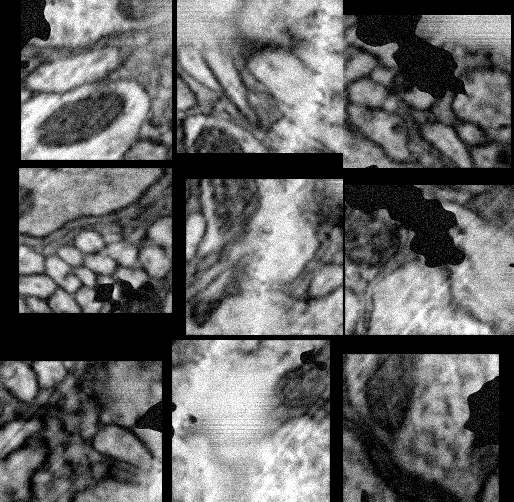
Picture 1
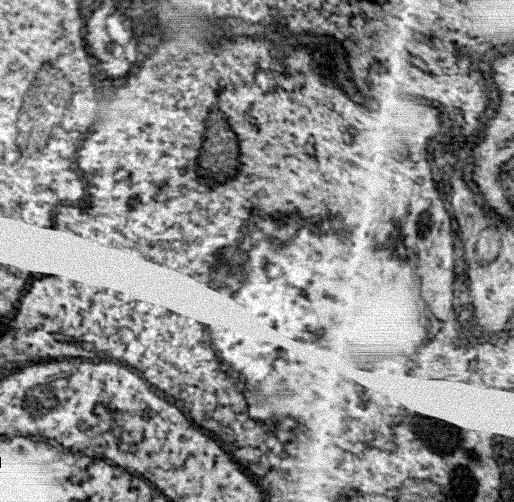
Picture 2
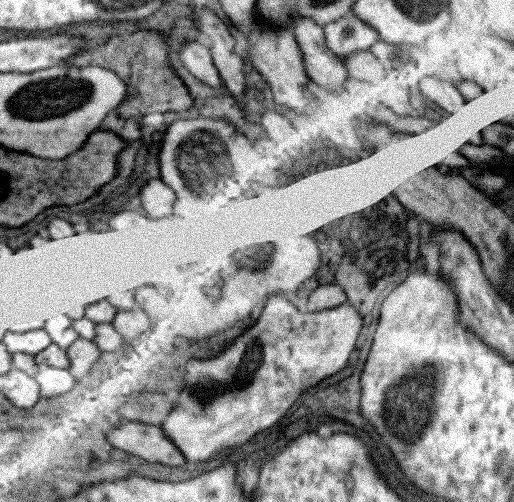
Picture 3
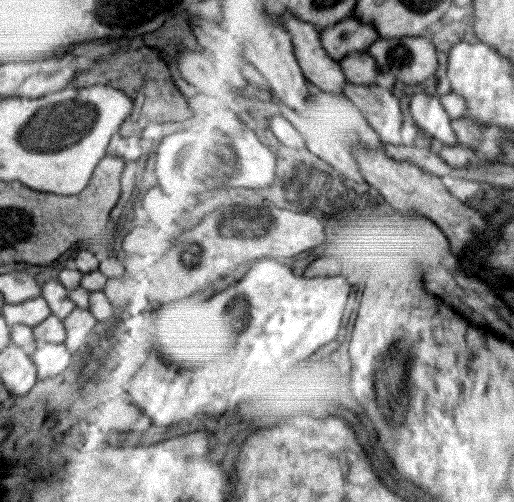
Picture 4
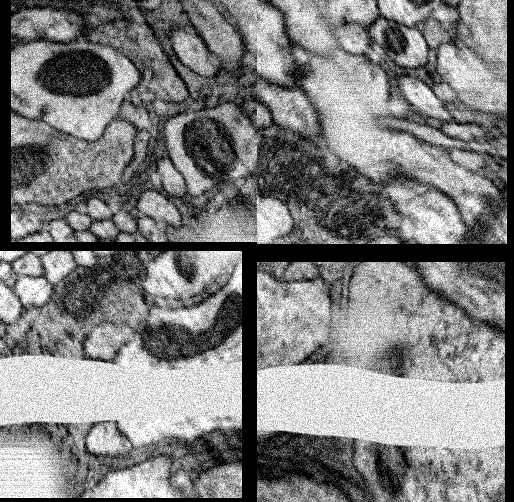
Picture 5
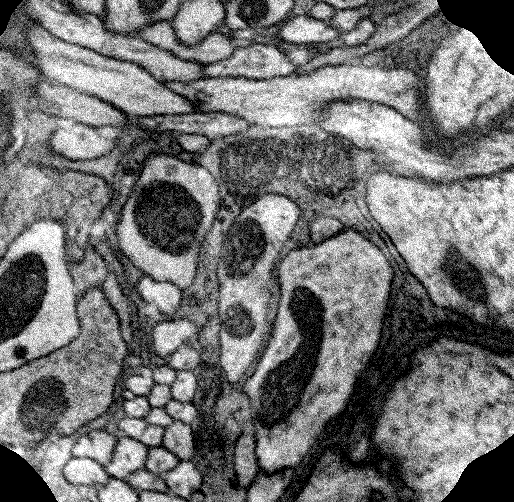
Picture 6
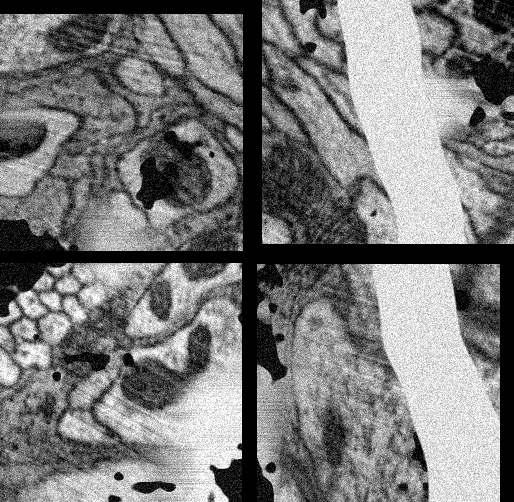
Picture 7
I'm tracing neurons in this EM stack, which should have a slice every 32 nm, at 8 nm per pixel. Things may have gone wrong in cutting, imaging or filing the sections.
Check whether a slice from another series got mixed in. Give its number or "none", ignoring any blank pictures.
2

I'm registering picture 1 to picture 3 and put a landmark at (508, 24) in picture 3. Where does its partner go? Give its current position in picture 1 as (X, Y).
(502, 57)

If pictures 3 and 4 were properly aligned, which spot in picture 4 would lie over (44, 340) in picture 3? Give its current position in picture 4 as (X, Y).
(43, 310)

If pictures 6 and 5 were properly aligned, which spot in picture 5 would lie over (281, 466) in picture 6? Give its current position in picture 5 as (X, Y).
(125, 434)

